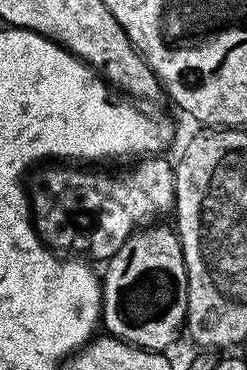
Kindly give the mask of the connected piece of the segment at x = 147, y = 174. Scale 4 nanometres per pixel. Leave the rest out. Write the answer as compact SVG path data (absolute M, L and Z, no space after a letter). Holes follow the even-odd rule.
M146 155L145 157L138 159L132 166L134 166L131 170L127 170L123 173L121 173L118 177L113 176L107 172L99 172L97 168L86 168L83 166L72 166L69 164L53 164L50 166L53 166L47 170L43 170L40 172L39 175L36 176L35 179L30 179L29 182L29 197L31 200L31 223L35 226L35 231L37 232L37 236L40 238L40 240L45 243L48 248L51 250L54 250L56 252L75 252L75 249L78 248L78 246L87 246L87 250L91 257L93 258L100 258L100 261L106 262L108 259L112 258L116 252L117 249L121 248L121 244L125 242L125 240L128 238L128 236L131 235L131 233L134 233L134 230L136 229L136 226L144 225L145 223L148 223L149 221L158 219L155 218L159 214L165 214L167 215L172 211L172 208L174 207L174 200L175 200L175 172L174 172L174 165L172 164L171 160L167 160L167 157L164 155ZM73 201L79 201L79 202L85 202L85 208L87 211L91 212L93 210L99 212L99 226L97 229L95 229L92 233L89 227L82 226L81 223L78 222L77 219L75 219L75 206L72 203Z

